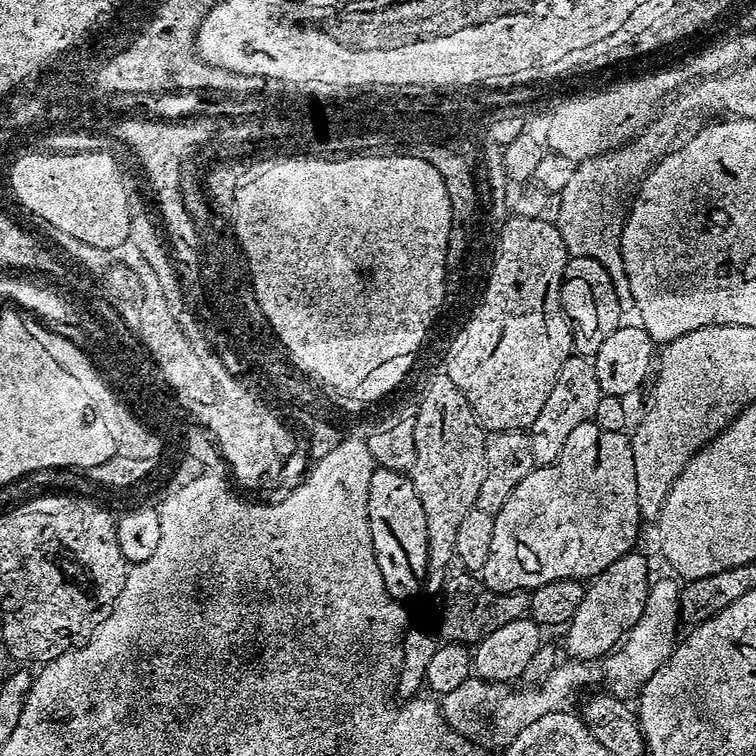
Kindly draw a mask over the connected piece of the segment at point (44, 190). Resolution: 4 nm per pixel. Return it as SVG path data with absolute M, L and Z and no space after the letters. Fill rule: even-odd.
M29 150L25 156L20 156L12 164L12 192L33 212L36 216L41 216L46 223L52 228L57 228L57 233L69 236L70 238L78 238L78 242L86 242L90 246L98 246L105 250L116 250L120 243L125 243L128 240L128 231L130 230L130 210L128 209L128 202L130 193L124 189L124 180L120 177L120 168L116 165L114 157L108 153L108 150L101 150L96 152L62 152L53 154L51 152L41 150Z

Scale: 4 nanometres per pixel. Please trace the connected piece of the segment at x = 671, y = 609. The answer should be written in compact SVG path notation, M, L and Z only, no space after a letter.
M675 579L651 581L647 589L644 609L641 616L633 622L631 628L624 633L622 643L603 661L604 672L612 683L611 695L628 698L628 695L643 688L649 676L657 672L669 658L678 643L676 624L680 619L680 589L681 585Z

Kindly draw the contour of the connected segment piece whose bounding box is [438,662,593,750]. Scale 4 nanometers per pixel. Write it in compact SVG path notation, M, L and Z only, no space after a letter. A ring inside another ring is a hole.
M588 662L567 663L550 669L548 677L537 688L516 688L520 686L479 678L461 679L454 690L439 697L440 714L454 731L468 740L469 745L481 744L484 748L502 750L514 742L518 733L530 726L534 718L542 718L542 714L551 712L567 712L573 707L572 699L575 698L576 691L592 680L593 665Z

